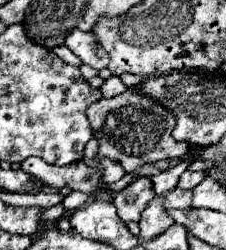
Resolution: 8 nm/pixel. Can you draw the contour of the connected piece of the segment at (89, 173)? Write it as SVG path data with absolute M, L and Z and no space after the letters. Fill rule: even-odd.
M28 157L26 161L20 163L20 169L28 171L30 175L36 175L38 179L44 179L44 183L48 183L54 189L70 187L86 195L96 193L96 183L100 181L100 177L92 169L88 169L82 161L56 167L56 165L44 163L40 157Z

